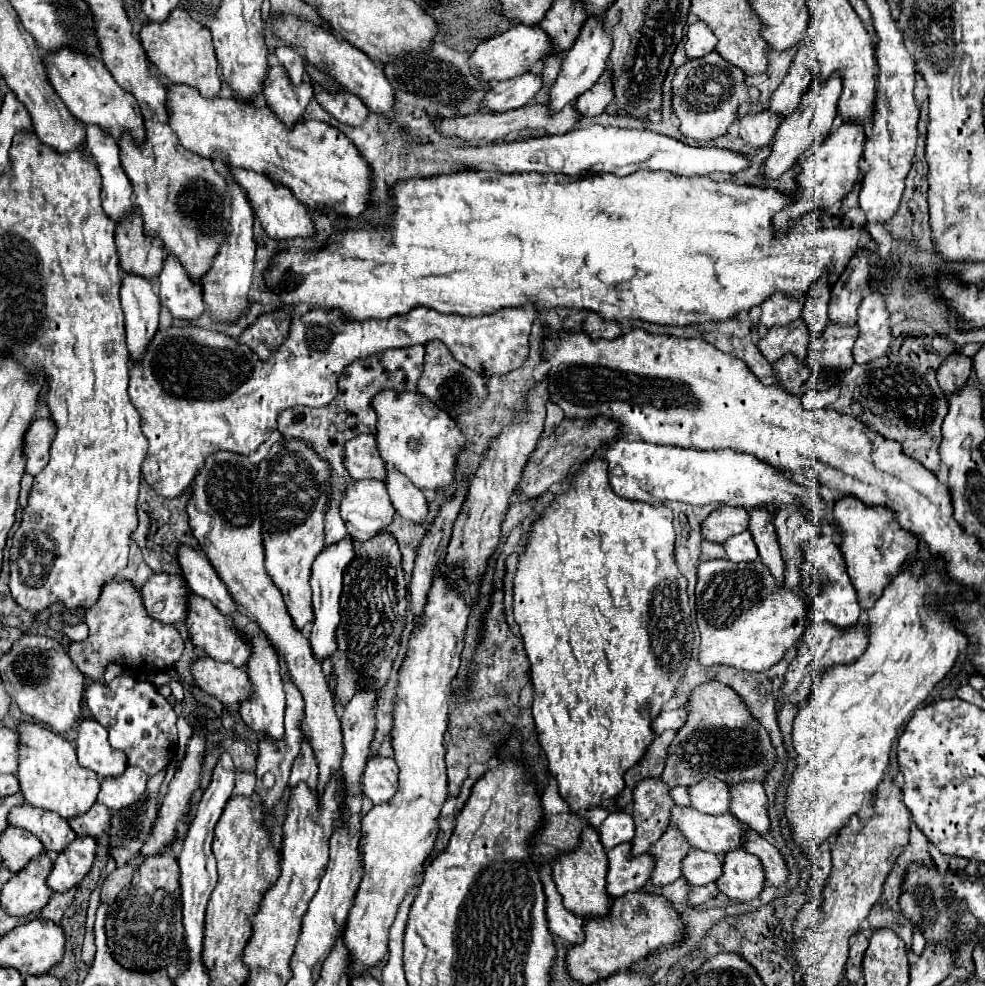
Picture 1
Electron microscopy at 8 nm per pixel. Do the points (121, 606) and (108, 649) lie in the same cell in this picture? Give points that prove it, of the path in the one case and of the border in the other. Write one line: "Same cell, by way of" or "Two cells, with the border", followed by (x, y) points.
Same cell, by way of (106, 627)

